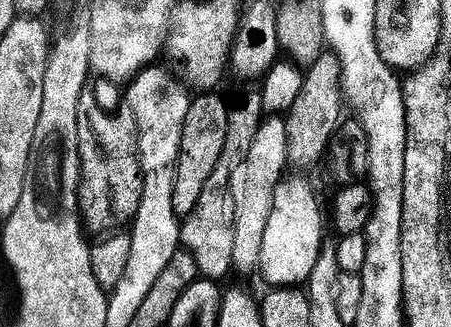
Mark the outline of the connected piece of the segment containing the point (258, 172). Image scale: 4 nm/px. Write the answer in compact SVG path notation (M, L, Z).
M267 116L258 129L250 152L229 174L229 192L232 193L235 219L233 268L248 275L255 274L261 261L262 242L274 207L274 194L288 171L287 125L281 116Z

